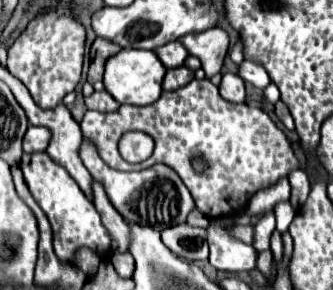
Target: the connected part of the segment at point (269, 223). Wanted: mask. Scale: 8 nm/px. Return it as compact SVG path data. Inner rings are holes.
M268 212L262 220L260 220L260 224L256 226L256 240L254 240L254 246L256 248L260 248L260 250L268 250L270 248L270 236L272 236L272 232L276 229L276 219L275 215L271 212Z

